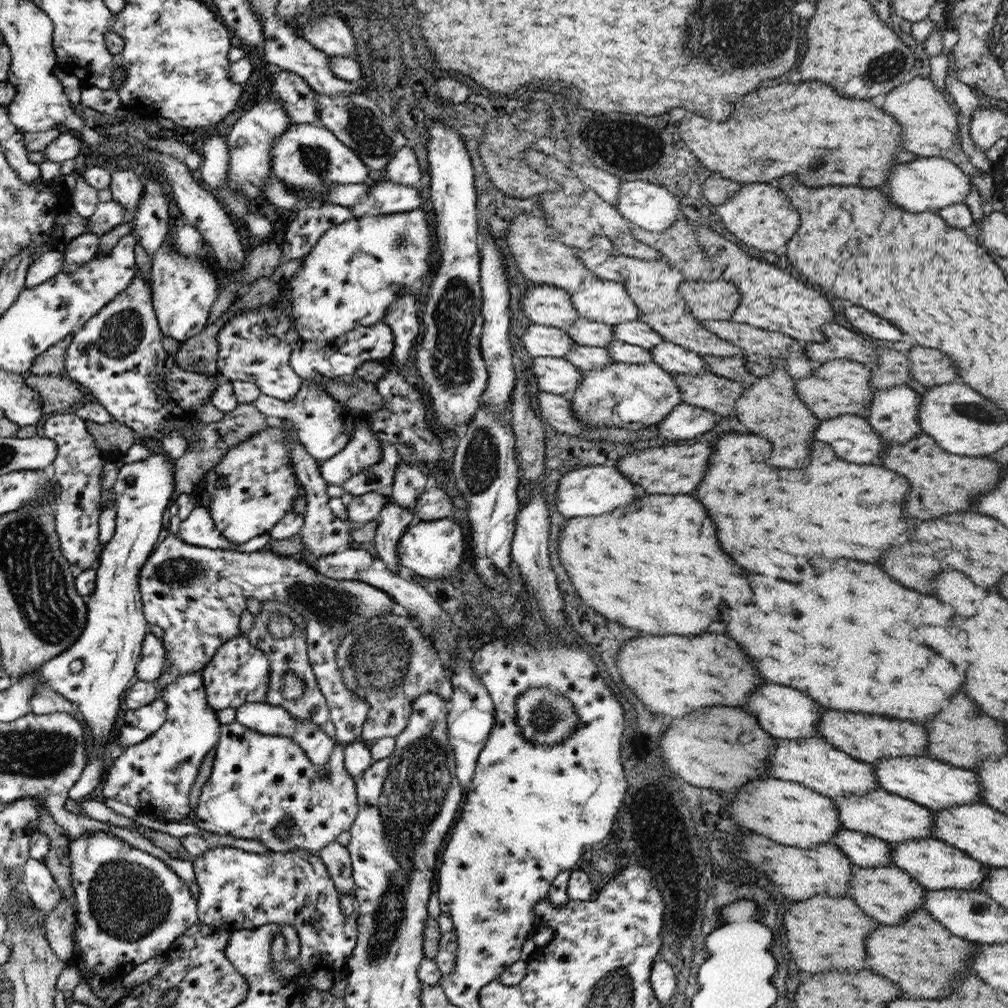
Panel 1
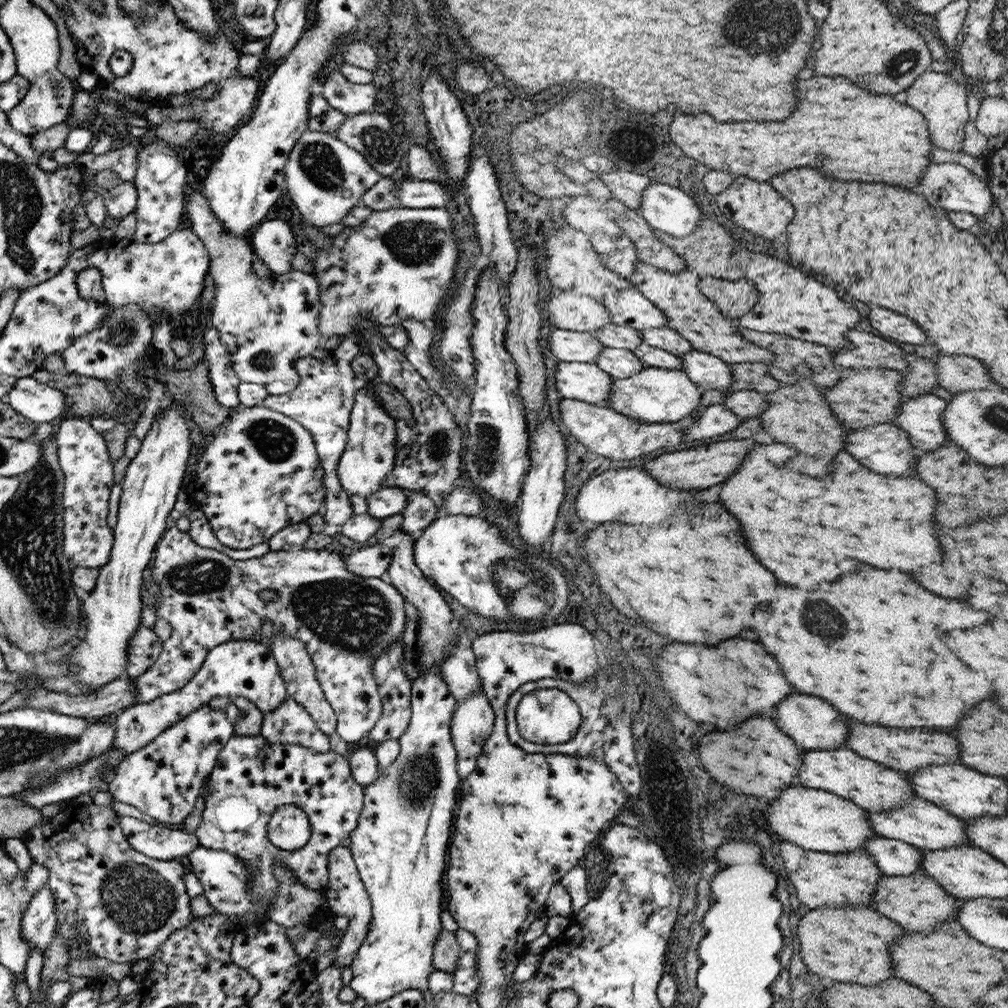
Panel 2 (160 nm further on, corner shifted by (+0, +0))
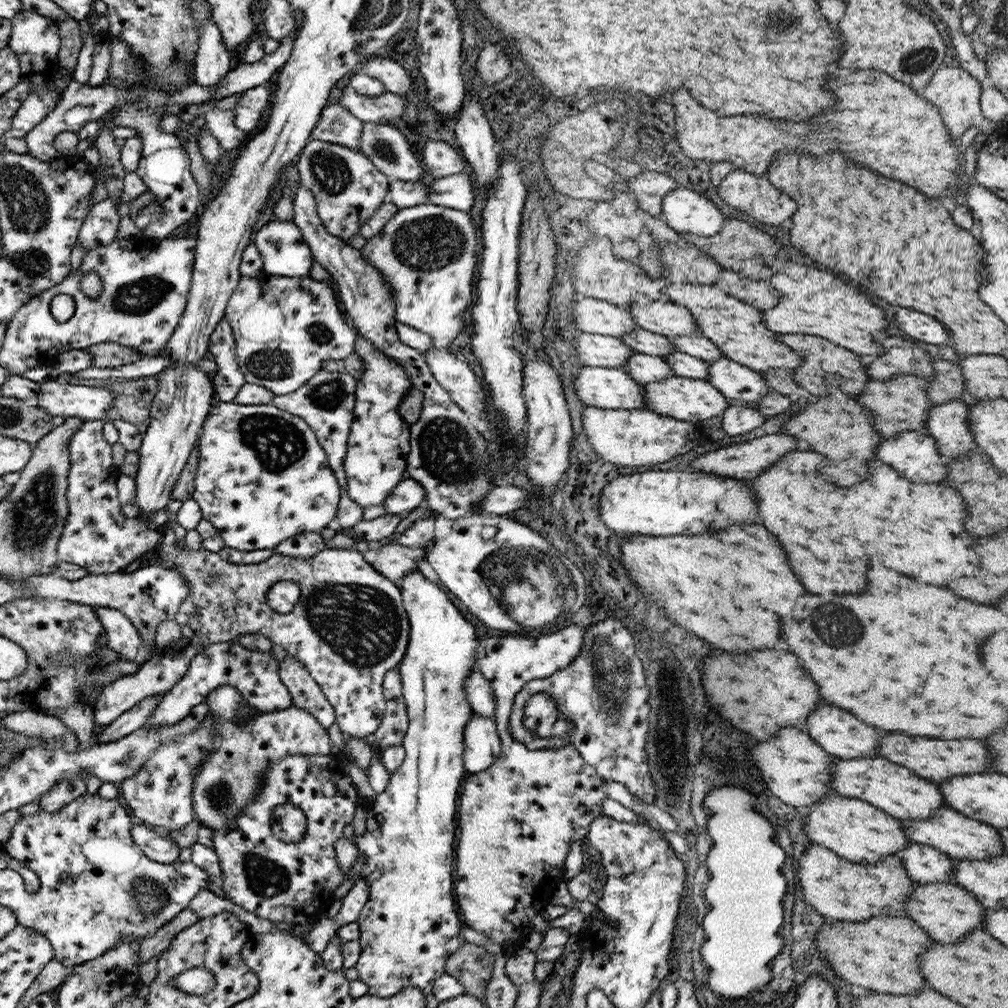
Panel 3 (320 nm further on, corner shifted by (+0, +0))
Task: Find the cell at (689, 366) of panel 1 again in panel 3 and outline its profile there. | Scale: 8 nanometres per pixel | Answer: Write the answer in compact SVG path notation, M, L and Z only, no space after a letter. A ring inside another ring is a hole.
M726 357L709 362L707 381L734 403L754 404L772 391L759 372Z

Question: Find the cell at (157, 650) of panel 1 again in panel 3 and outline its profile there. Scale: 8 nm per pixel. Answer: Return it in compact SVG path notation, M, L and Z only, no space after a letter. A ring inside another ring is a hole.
M94 607L103 626L106 628L108 647L122 656L122 660L142 666L155 652L143 642L140 633L119 610L110 607Z

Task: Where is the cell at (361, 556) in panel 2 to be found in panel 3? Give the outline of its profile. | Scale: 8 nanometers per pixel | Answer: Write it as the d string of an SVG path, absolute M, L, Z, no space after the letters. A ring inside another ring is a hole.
M385 541L379 549L376 561L371 565L380 571L380 574L394 582L398 578L410 574L413 570L418 570L420 560L425 559L429 546L412 549Z

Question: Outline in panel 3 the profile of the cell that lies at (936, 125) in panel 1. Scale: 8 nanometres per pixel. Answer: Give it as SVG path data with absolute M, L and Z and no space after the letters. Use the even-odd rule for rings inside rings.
M961 66L939 68L923 91L922 97L929 100L940 111L944 124L956 142L959 142L962 134L972 126L988 135L1003 126L1003 124L988 120L983 115L981 111L981 92L983 91L981 82Z

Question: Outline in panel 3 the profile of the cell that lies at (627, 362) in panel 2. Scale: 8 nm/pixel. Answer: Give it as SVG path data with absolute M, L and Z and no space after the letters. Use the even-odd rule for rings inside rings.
M634 352L623 370L628 371L634 380L644 385L673 375L669 364L660 356L649 356Z

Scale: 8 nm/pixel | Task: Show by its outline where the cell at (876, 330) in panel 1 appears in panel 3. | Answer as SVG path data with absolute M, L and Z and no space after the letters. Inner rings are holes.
M902 308L900 312L896 312L895 321L900 330L911 336L912 339L922 340L926 344L937 347L943 343L950 343L949 330L945 324L938 322L936 318L932 318L928 314Z

